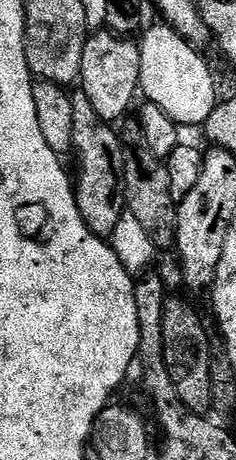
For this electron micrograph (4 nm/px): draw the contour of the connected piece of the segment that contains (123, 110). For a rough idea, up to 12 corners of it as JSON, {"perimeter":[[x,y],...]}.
{"perimeter":[[93,31],[79,83],[104,120],[140,87],[139,43]]}

